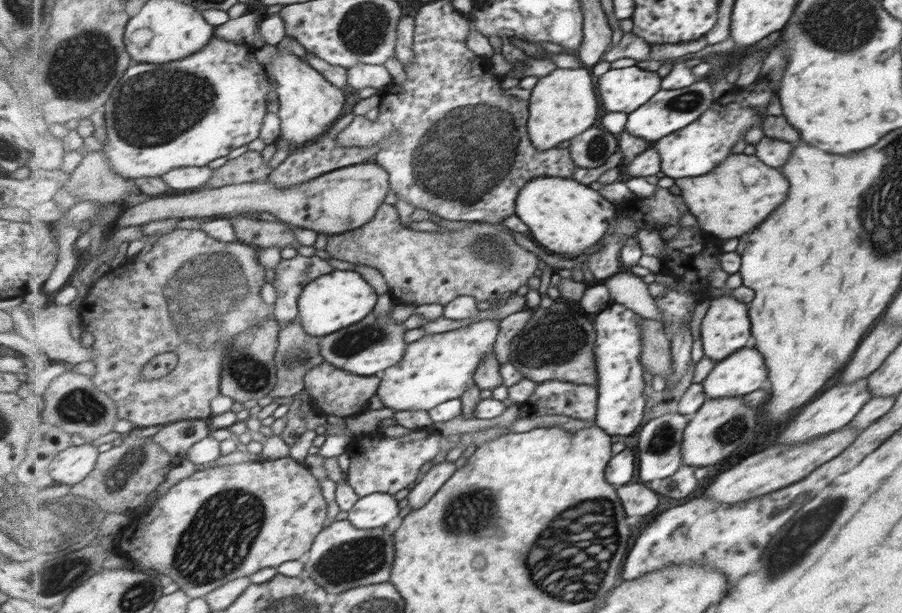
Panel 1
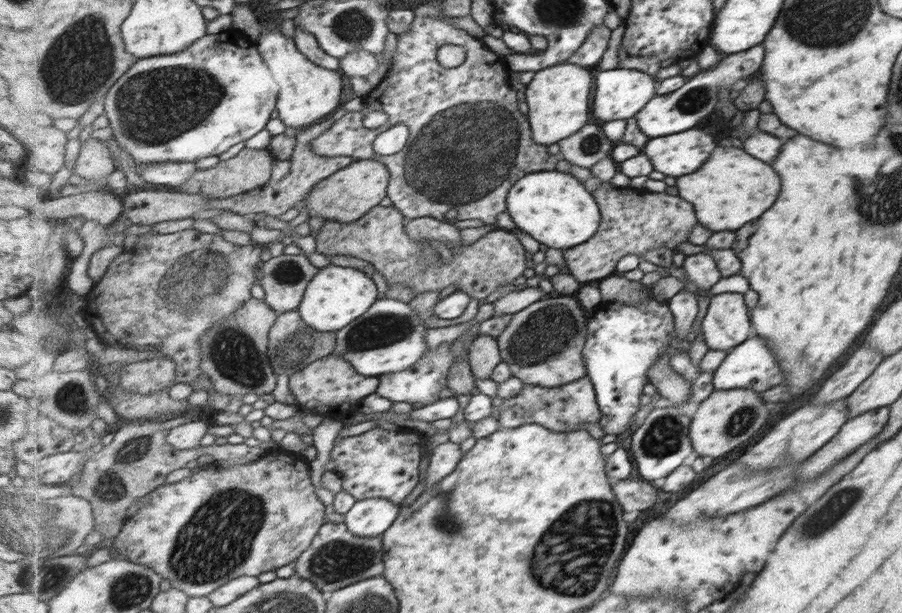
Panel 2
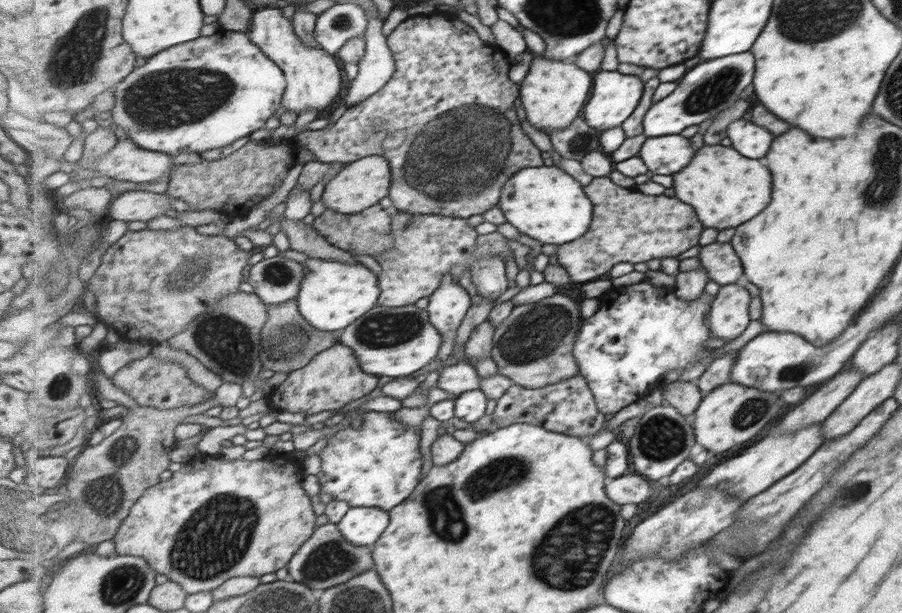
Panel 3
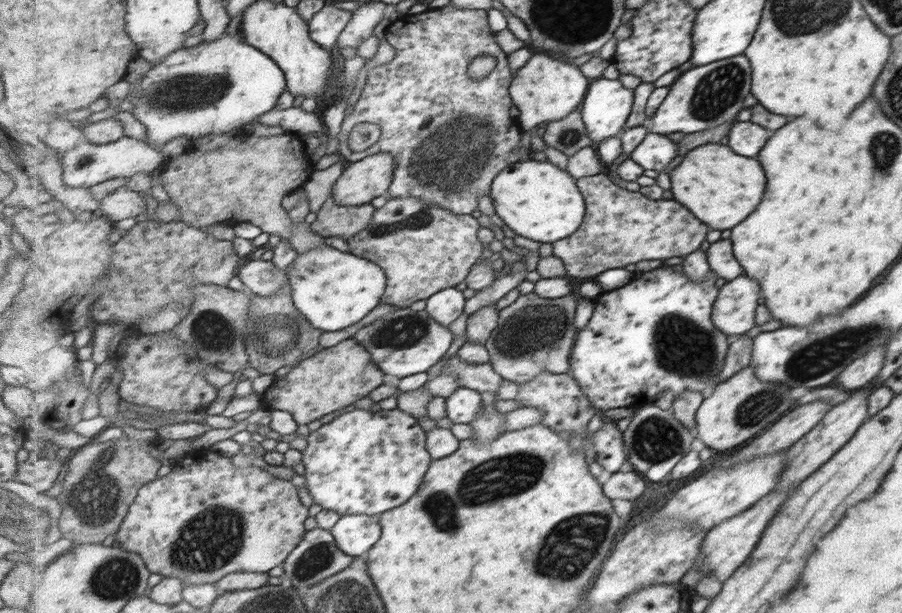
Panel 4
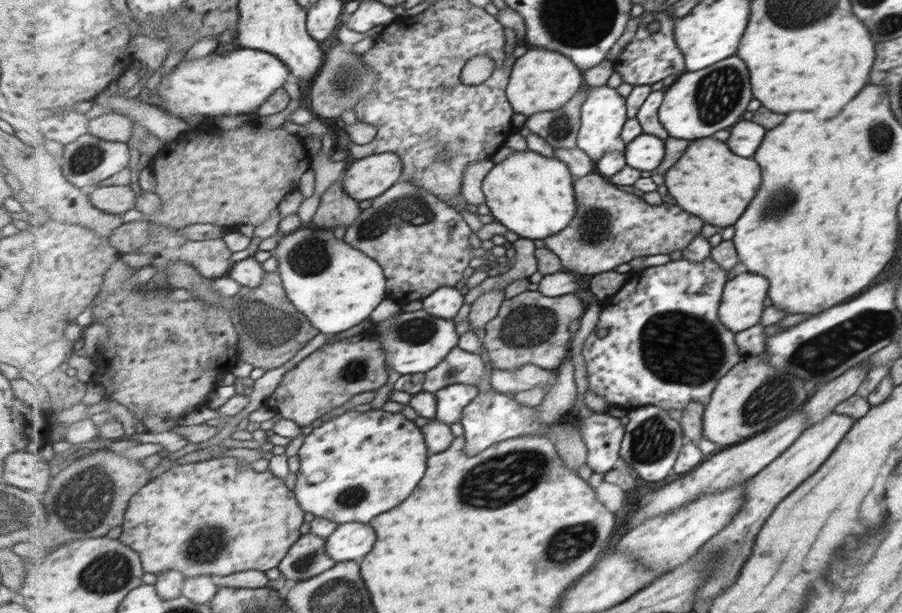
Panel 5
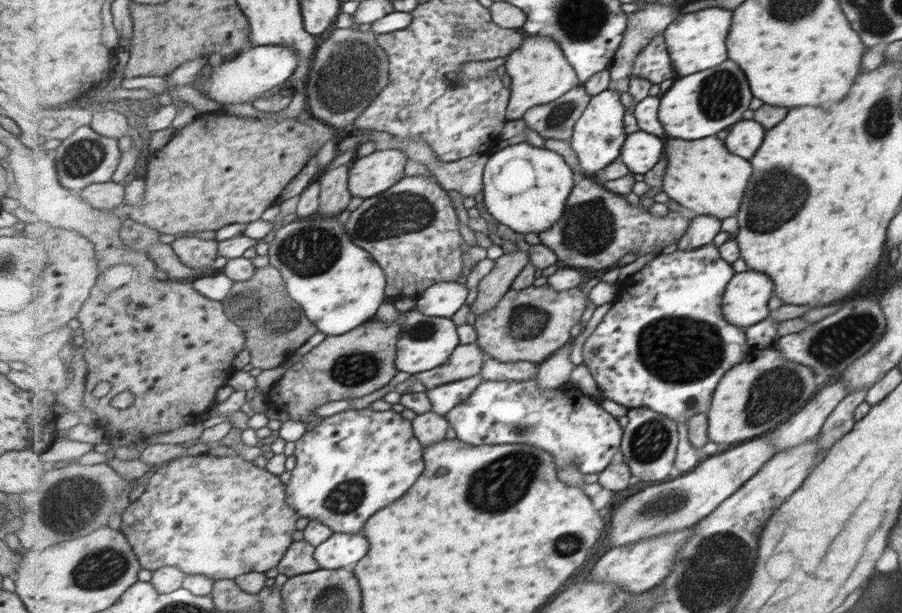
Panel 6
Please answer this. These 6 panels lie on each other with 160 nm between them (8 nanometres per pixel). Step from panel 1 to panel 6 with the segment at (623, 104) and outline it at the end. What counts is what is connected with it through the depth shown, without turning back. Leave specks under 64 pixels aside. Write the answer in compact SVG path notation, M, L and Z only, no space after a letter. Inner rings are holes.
M609 88L591 99L582 117L577 121L574 136L569 141L578 154L580 170L585 176L597 174L621 158L623 145L629 135L624 122L626 111L627 108L621 104L621 92Z

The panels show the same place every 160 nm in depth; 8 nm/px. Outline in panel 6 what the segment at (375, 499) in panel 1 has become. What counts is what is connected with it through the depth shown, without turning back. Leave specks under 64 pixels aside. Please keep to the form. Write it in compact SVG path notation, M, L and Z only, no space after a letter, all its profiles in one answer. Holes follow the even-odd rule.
M337 532L316 547L315 560L321 569L335 570L339 568L352 568L365 554L369 552L369 540L366 535L359 533Z

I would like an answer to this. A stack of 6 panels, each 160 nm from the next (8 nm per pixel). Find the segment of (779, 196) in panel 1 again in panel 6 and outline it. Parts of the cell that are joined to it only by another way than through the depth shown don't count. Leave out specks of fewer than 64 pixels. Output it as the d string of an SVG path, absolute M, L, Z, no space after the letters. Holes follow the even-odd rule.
M679 137L665 138L669 138L665 192L685 208L695 210L695 214L709 214L720 221L735 215L751 174L749 162L735 154L729 154L717 138L699 138L699 142L687 142L679 140Z

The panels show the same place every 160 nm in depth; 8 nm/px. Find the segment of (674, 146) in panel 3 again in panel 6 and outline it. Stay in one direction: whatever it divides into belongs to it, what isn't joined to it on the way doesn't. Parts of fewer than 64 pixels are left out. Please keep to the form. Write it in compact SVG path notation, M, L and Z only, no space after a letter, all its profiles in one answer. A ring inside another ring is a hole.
M640 128L628 135L619 160L625 163L631 172L644 175L645 172L655 168L655 164L663 156L663 150L665 150L663 137Z

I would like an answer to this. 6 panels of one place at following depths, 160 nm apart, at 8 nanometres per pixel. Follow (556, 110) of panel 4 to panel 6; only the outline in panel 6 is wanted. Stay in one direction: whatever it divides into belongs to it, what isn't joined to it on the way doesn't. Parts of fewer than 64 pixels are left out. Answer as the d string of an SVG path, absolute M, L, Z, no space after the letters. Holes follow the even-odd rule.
M526 36L522 45L506 58L505 68L513 82L511 104L507 104L509 121L523 118L529 108L549 104L581 84L578 72L567 60L561 45L547 36Z

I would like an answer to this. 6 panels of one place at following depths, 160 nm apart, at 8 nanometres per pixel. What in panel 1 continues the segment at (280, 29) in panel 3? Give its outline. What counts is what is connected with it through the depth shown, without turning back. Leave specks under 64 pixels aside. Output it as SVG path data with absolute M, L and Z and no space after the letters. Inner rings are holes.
M284 50L277 51L276 59L265 67L278 95L278 115L282 120L281 138L287 140L293 148L304 147L308 142L321 137L343 114L343 106L347 100L345 92L308 61Z

